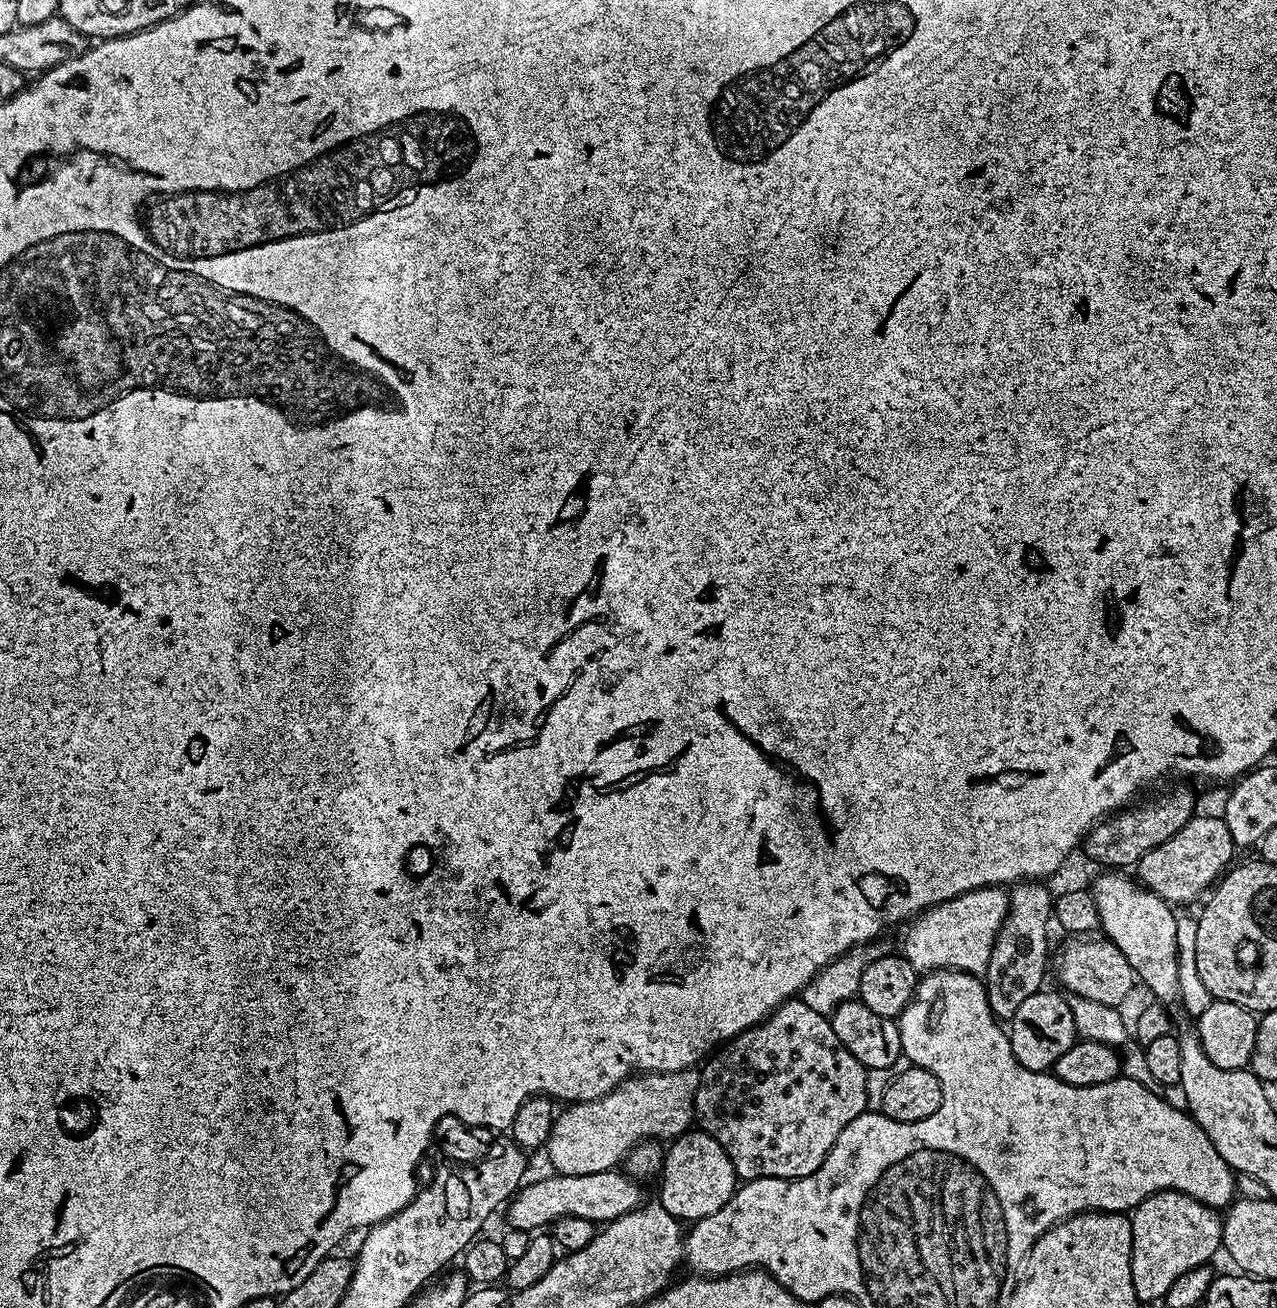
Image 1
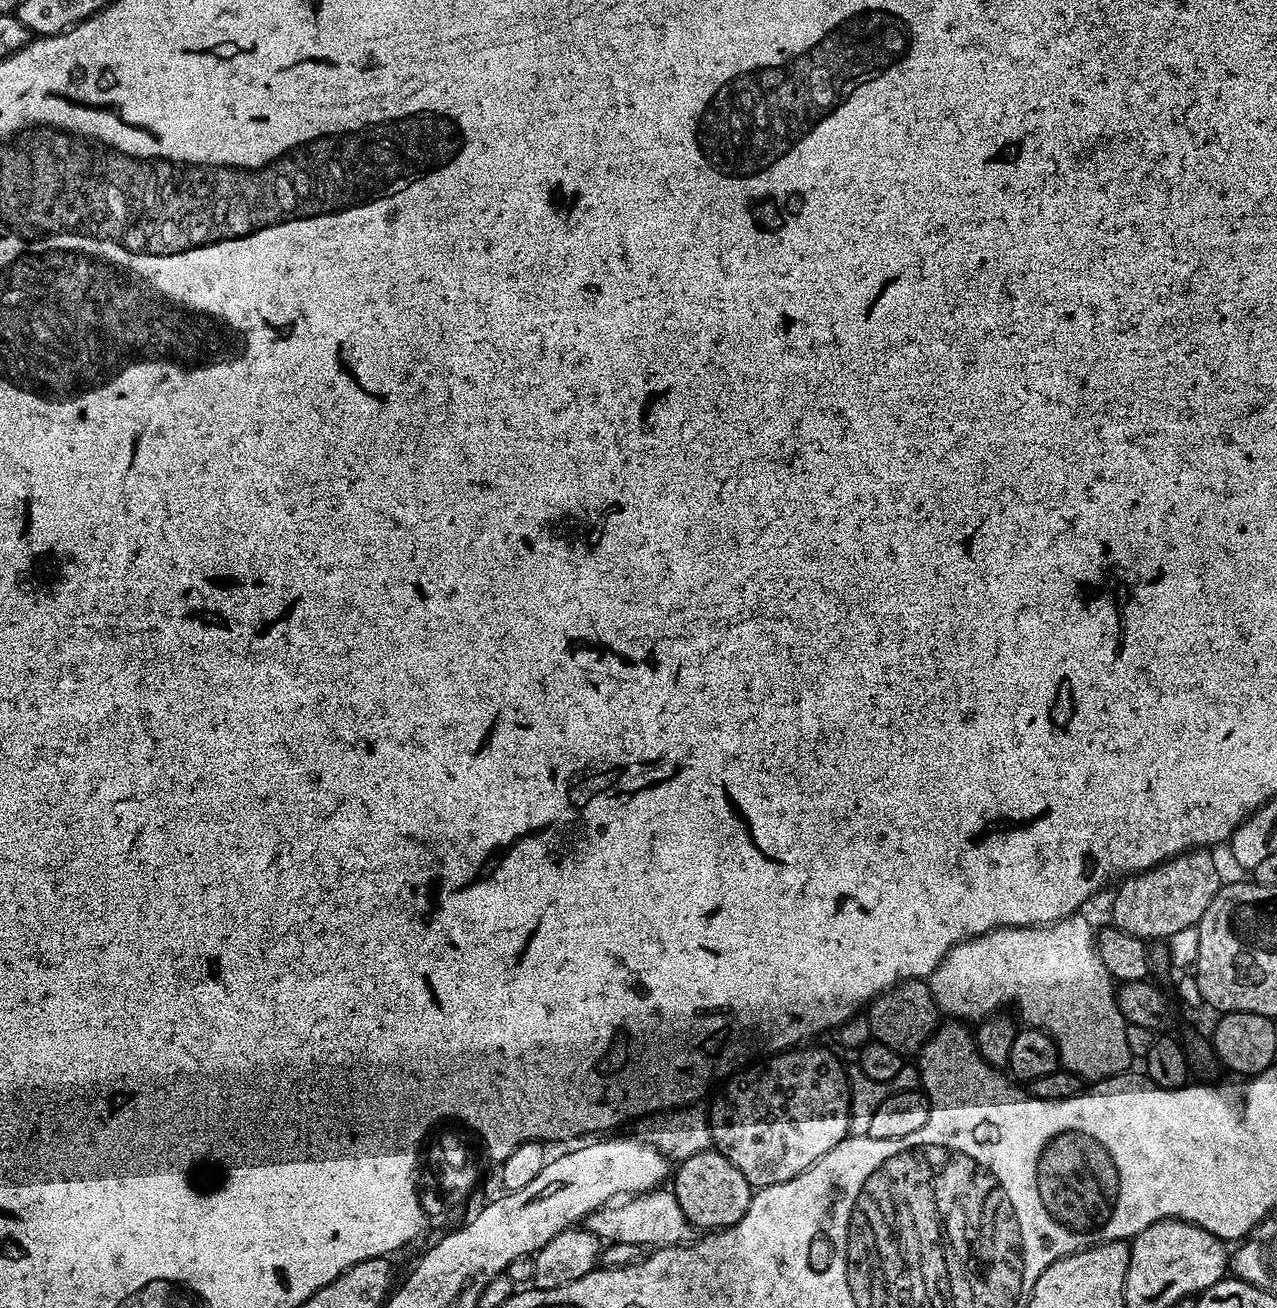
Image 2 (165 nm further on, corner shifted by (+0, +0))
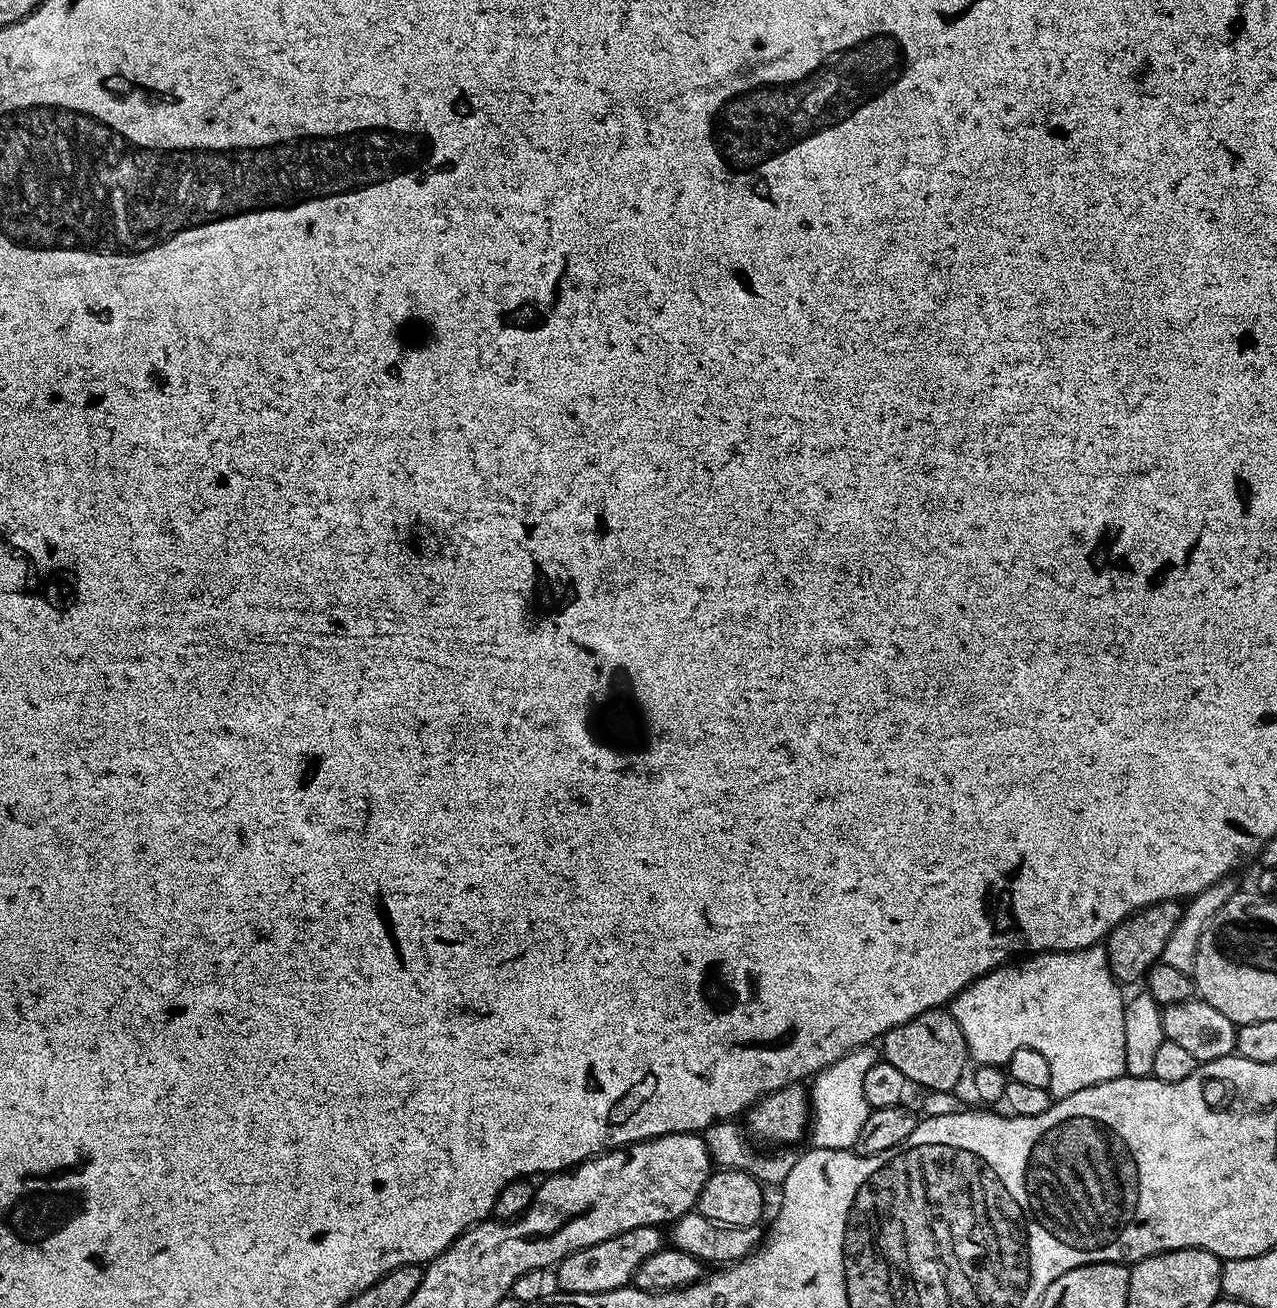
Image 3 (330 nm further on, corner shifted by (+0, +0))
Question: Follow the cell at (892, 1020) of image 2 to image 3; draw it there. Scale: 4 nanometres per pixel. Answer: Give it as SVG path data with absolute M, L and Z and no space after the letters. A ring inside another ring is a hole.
M936 1008L934 1011L922 1014L902 1026L892 1028L882 1037L883 1044L883 1059L888 1060L890 1066L902 1070L902 1074L908 1079L909 1085L916 1086L916 1084L921 1084L924 1087L922 1089L928 1092L951 1092L959 1089L960 1079L964 1076L964 1067L970 1064L966 1038L962 1036L962 1030L952 1016L951 1011L944 1008Z

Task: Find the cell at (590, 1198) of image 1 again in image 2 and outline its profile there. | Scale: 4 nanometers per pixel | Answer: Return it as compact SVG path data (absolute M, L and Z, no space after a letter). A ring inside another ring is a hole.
M664 1186L657 1188L655 1192L642 1192L627 1197L623 1202L613 1202L594 1210L582 1224L601 1242L630 1242L630 1246L638 1246L642 1250L686 1244L694 1236L692 1223L688 1221L686 1214L682 1214L682 1206L678 1206L676 1193Z

